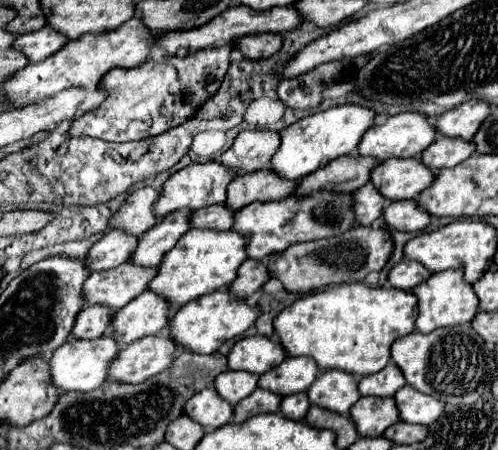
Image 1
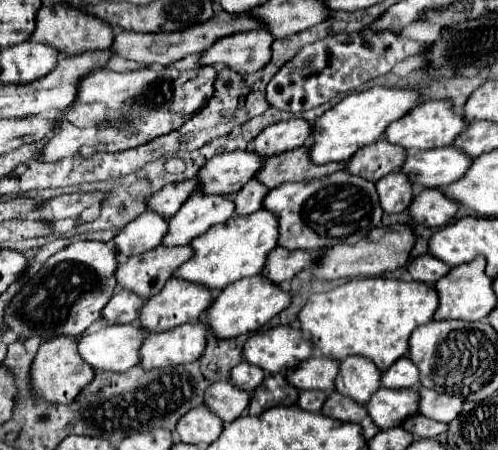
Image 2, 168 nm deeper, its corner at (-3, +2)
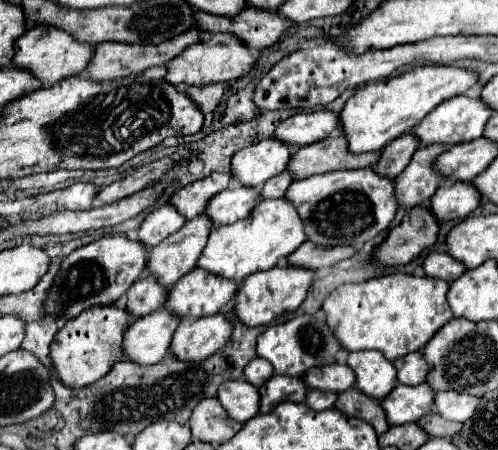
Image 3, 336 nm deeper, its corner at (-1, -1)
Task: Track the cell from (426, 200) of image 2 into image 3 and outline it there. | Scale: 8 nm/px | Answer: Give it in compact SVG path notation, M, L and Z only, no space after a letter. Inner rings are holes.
M449 180L437 188L429 202L437 220L457 220L467 218L481 204L481 196L477 196L473 184Z

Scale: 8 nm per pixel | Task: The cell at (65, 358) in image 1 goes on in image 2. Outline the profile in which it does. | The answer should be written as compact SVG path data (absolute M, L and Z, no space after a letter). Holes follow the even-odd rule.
M100 318L88 328L79 339L79 351L81 357L93 367L93 369L105 369L105 371L127 371L135 365L139 365L139 349L149 333L145 329L139 329L137 323L110 324Z

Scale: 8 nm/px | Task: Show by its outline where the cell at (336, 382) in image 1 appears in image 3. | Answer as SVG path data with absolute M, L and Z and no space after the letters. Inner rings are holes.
M377 350L349 352L347 366L355 372L355 388L365 392L365 396L383 400L393 386L397 386L395 368Z

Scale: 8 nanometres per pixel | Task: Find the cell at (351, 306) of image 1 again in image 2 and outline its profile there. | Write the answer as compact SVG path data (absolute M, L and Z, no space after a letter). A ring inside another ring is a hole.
M369 277L369 279L351 279L331 291L315 293L309 297L307 305L299 313L299 323L305 335L311 335L315 347L321 349L325 357L331 359L345 359L349 355L365 355L381 371L387 371L399 357L403 357L409 349L409 337L415 327L429 323L439 307L439 297L433 285L421 281L401 281L401 279L383 279L383 277Z

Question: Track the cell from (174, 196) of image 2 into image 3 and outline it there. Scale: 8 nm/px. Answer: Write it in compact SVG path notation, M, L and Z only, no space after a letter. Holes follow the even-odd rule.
M213 172L207 178L195 180L181 190L173 192L169 198L169 204L183 216L183 218L195 218L201 214L201 208L205 208L207 200L213 198L217 192L225 190L229 186L231 176L229 174L219 174Z

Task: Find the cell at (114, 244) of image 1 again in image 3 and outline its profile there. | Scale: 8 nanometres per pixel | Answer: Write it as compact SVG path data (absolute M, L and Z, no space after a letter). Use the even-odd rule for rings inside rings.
M169 204L159 206L153 212L149 212L147 218L141 222L141 226L139 226L139 242L147 250L151 250L161 240L175 234L183 224L185 224L185 218L181 214L177 214Z

